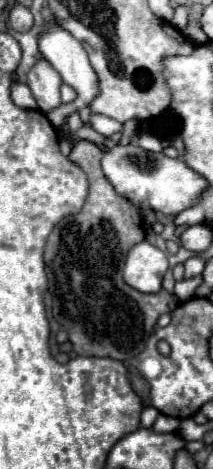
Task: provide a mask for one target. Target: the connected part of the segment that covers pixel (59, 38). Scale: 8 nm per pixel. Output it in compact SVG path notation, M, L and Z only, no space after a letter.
M54 16L52 20L46 20L46 22L44 22L42 32L38 34L38 46L40 46L42 56L58 70L58 74L62 76L62 80L78 92L78 98L76 98L74 102L63 104L47 113L47 117L51 124L54 127L59 128L62 125L64 118L79 109L90 105L92 98L98 94L98 78L96 78L96 72L92 70L92 66L90 66L90 62L88 62L88 54L86 54L82 42L78 42L68 30L62 28L62 24L56 20L56 16Z

